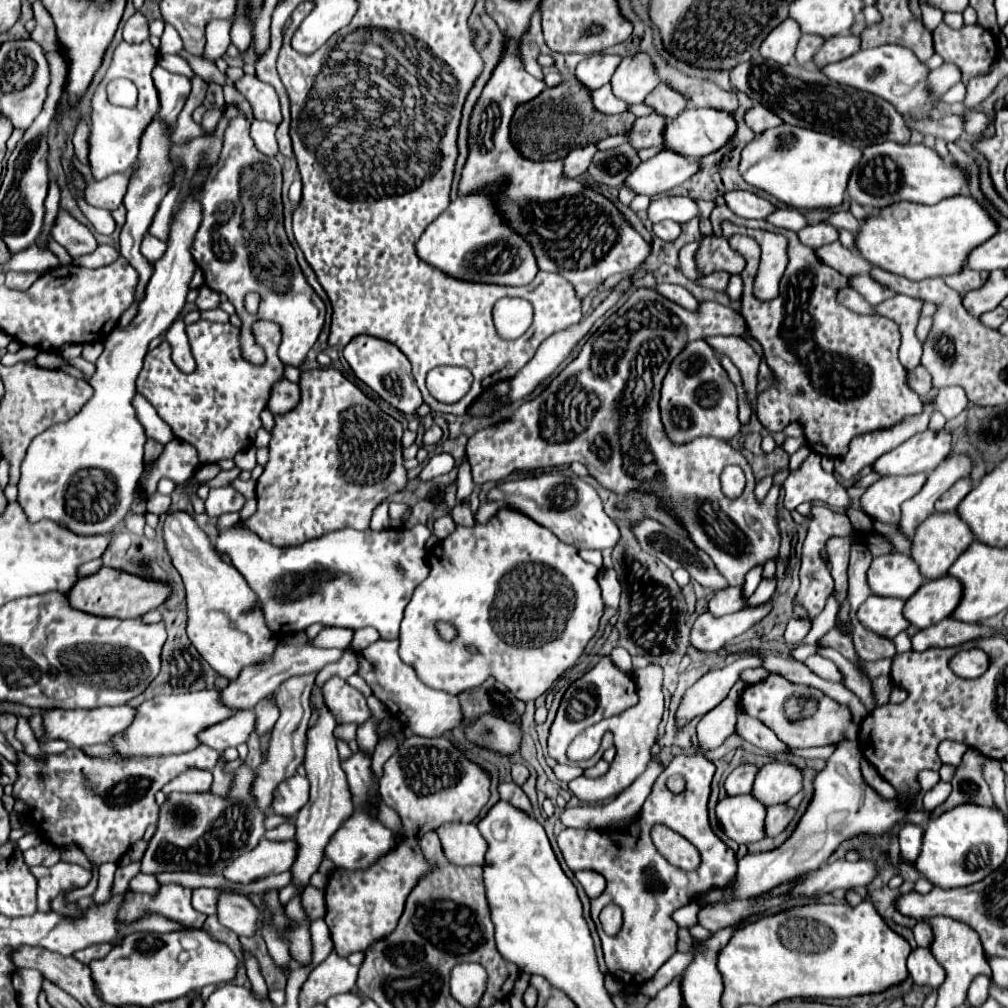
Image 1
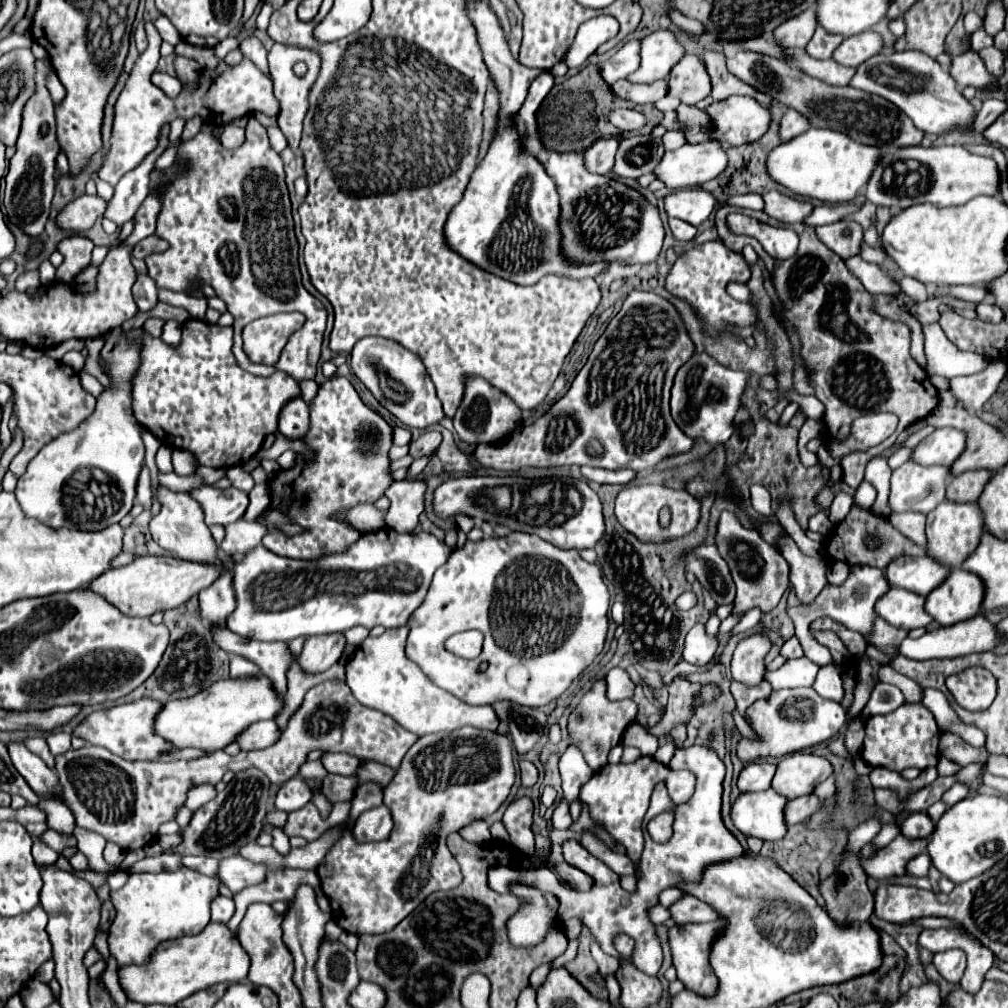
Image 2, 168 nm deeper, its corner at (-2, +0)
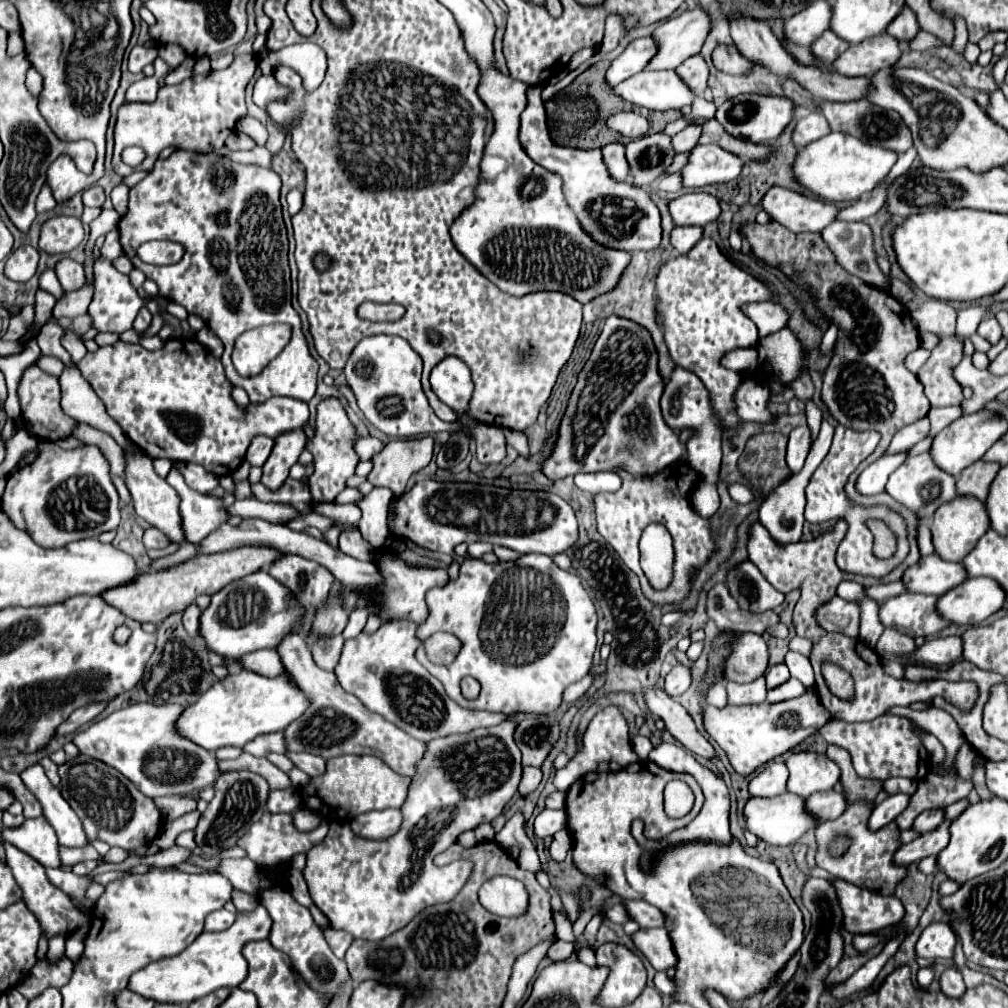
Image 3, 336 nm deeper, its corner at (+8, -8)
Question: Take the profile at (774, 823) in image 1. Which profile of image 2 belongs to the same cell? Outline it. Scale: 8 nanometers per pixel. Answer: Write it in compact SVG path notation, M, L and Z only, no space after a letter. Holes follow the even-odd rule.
M803 795L803 797L797 797L797 799L791 799L785 807L785 821L787 825L795 825L795 823L801 823L805 819L809 819L813 813L819 813L819 811L825 811L827 805L825 805L825 799L817 797L817 795Z

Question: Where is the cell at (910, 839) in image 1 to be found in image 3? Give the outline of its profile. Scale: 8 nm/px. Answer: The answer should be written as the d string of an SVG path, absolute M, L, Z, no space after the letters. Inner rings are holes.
M931 809L931 811L923 811L915 817L911 829L917 833L929 833L935 827L939 827L943 823L943 811L941 809Z

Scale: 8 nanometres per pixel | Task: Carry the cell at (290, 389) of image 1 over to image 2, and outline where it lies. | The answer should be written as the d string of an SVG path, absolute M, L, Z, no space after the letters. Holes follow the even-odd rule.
M297 397L283 407L279 415L279 431L287 439L295 441L307 435L307 427L309 427L309 407L301 397Z

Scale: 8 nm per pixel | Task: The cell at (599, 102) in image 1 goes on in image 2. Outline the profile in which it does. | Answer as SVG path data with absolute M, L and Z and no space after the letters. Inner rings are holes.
M621 79L617 83L611 85L613 93L621 99L627 99L627 101L633 101L633 103L639 103L639 105L645 105L645 103L657 103L659 99L663 99L669 91L667 87L667 79L661 79L661 81L655 81L651 85L645 85L645 83L629 83L627 79Z

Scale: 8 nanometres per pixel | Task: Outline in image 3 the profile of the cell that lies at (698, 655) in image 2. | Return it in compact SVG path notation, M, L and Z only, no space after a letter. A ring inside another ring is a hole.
M675 665L665 677L665 693L675 697L681 695L691 685L691 667L689 665Z

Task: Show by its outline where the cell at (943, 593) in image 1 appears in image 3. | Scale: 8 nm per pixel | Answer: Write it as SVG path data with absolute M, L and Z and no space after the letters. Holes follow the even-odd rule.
M967 579L937 599L937 613L953 625L977 625L1005 601L1001 587L989 579Z

